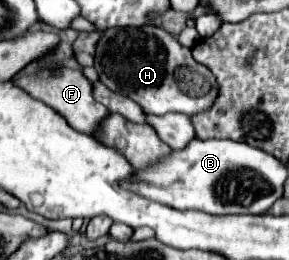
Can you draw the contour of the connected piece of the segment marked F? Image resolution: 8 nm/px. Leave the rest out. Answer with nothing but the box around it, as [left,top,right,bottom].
[16,69,110,135]

